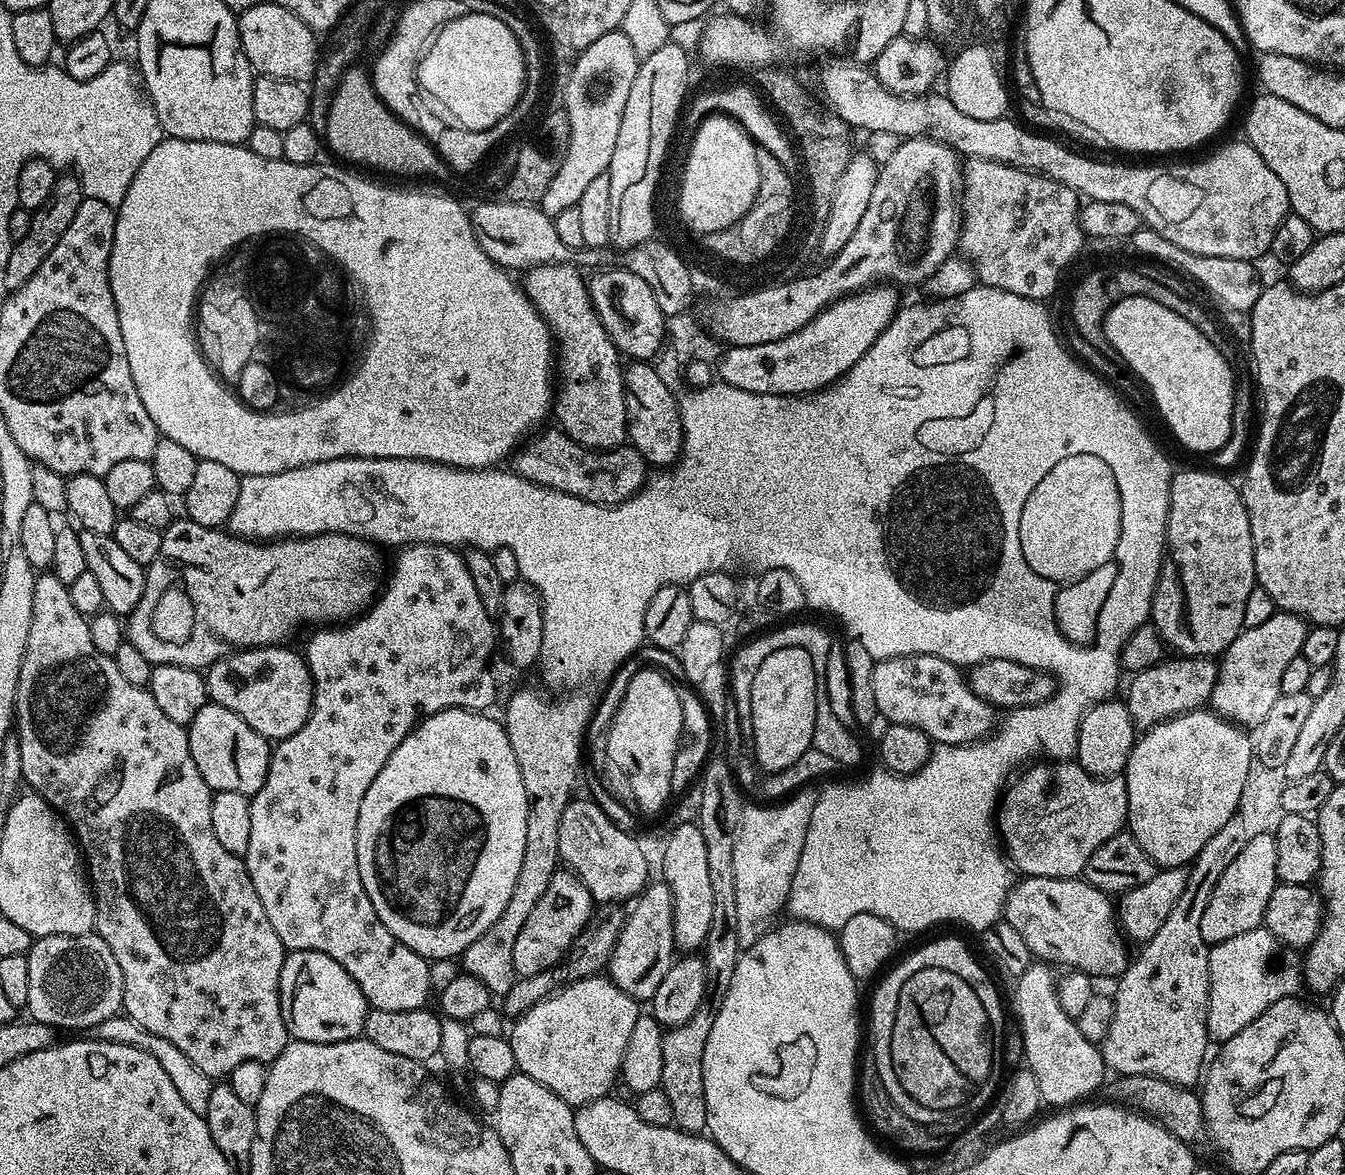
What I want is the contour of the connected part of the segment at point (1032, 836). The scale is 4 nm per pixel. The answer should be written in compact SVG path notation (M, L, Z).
M1072 760L1029 763L1005 787L998 805L998 836L1009 864L1021 877L1077 879L1086 862L1090 862L1090 854L1094 854L1102 842L1114 838L1114 834L1125 831L1127 822L1128 799L1123 775L1092 776L1079 762Z

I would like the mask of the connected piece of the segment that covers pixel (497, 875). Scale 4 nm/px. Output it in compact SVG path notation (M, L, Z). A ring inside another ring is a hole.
M447 708L421 720L411 734L397 746L394 754L390 754L378 778L370 782L370 790L366 790L366 798L362 798L362 806L358 810L358 874L386 930L390 930L390 934L394 934L398 942L402 942L429 962L448 960L451 956L463 957L466 946L470 946L474 938L486 934L486 930L490 930L490 926L498 922L502 910L506 910L506 902L510 902L510 894L514 894L514 882L518 882L518 869L522 866L522 850L526 850L527 813L528 799L526 786L522 786L522 770L518 766L518 758L514 758L510 738L499 719L491 720L488 714L471 708Z

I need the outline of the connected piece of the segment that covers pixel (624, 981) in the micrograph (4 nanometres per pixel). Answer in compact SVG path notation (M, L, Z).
M652 882L635 897L632 906L632 912L630 908L625 915L606 972L626 994L630 994L638 1002L648 1002L651 1001L654 990L658 990L662 978L666 978L678 952L674 942L674 902L667 884Z

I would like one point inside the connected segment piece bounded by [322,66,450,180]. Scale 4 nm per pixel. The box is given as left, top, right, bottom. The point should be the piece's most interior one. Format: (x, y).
(360, 128)

